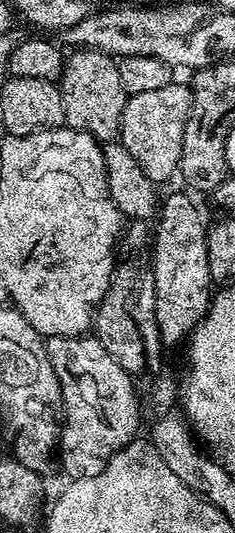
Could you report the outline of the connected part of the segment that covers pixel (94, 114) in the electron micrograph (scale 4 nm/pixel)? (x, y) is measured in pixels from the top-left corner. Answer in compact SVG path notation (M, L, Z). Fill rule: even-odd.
M82 48L66 60L59 78L59 88L65 108L65 125L78 133L89 133L98 142L109 143L121 129L121 116L125 113L127 94L123 79L119 79L117 61L110 54Z

